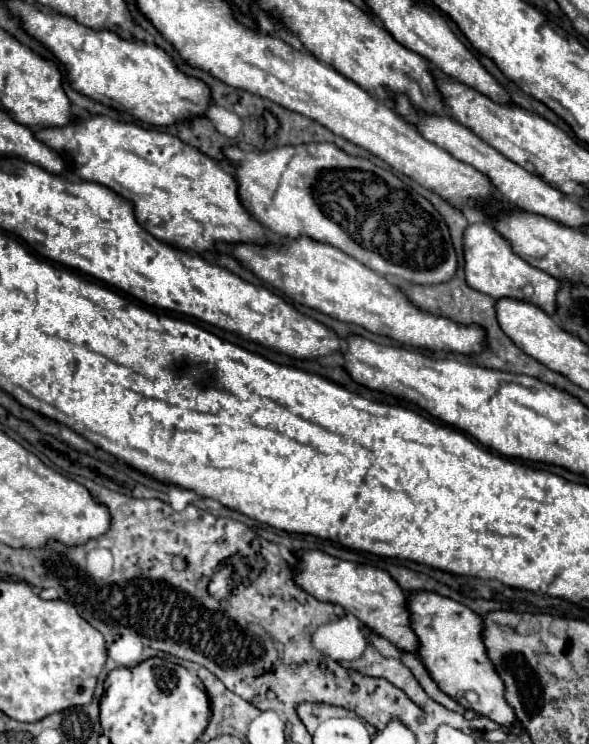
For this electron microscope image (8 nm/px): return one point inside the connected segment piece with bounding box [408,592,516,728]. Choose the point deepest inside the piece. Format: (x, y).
(450, 634)

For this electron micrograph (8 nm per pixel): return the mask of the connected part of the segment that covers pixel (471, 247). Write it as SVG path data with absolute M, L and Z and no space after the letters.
M480 222L470 224L464 232L464 258L466 258L466 282L470 288L484 292L492 298L514 298L522 302L530 302L542 308L546 314L554 314L554 294L558 292L558 278L530 266L522 260L514 250L510 250L510 242L498 234L492 224Z

